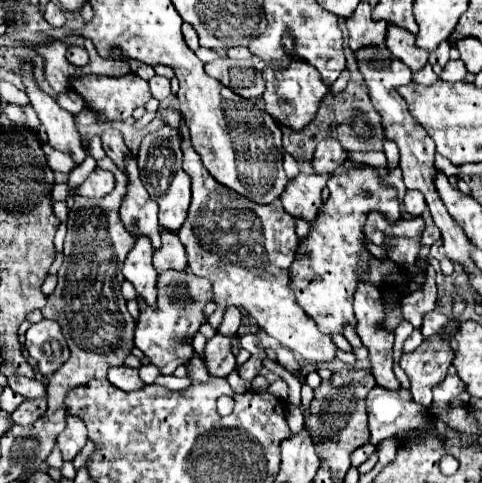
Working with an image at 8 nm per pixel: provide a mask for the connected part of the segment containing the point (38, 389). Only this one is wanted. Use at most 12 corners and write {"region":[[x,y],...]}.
{"region":[[8,377],[8,387],[26,399],[46,395],[36,379]]}

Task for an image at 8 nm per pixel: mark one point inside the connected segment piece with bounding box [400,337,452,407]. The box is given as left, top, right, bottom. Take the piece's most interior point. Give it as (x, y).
(425, 367)

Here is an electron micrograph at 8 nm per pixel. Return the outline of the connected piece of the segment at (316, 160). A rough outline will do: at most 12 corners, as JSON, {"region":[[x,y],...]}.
{"region":[[334,139],[318,143],[310,159],[314,173],[336,171],[346,151]]}

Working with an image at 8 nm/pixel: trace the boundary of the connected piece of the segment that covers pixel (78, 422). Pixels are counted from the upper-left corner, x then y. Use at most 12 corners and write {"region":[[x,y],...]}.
{"region":[[66,417],[58,435],[62,457],[72,461],[86,443],[86,425],[80,417]]}

